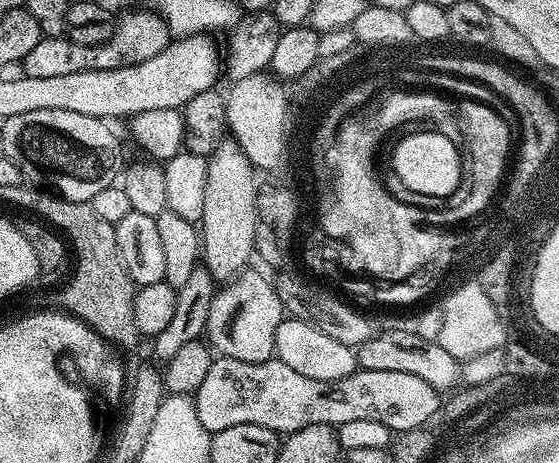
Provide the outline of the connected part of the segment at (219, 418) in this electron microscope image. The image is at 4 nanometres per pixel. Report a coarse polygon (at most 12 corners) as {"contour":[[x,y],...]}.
{"contour":[[278,358],[212,359],[193,393],[212,434],[256,424],[420,427],[441,396],[417,374],[340,380]]}

